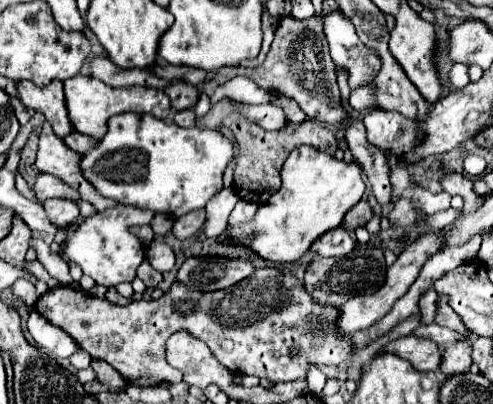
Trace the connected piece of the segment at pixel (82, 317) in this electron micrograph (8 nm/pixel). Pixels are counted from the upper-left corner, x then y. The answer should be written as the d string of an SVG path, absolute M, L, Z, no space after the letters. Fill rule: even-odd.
M274 267L256 269L250 277L242 279L234 287L220 289L220 291L206 291L206 293L190 291L190 287L176 281L176 283L172 283L170 291L164 293L158 301L140 299L140 301L128 303L126 307L112 305L106 299L82 295L78 289L58 287L58 289L42 295L36 303L36 309L50 323L64 329L84 351L90 353L90 357L104 359L114 369L118 369L132 385L138 385L138 387L158 385L162 381L170 381L170 383L182 381L182 375L176 369L172 369L164 359L166 339L180 329L188 329L190 333L200 337L224 367L228 367L230 371L240 369L240 371L232 371L232 373L266 377L268 381L274 381L274 383L306 379L310 365L316 365L318 369L338 367L340 363L344 363L348 359L348 355L352 351L350 337L338 339L338 335L334 335L334 319L338 319L340 309L314 303L314 299L310 299L310 295L308 295L306 287L294 275L286 275ZM290 347L302 347L302 355L290 355Z

